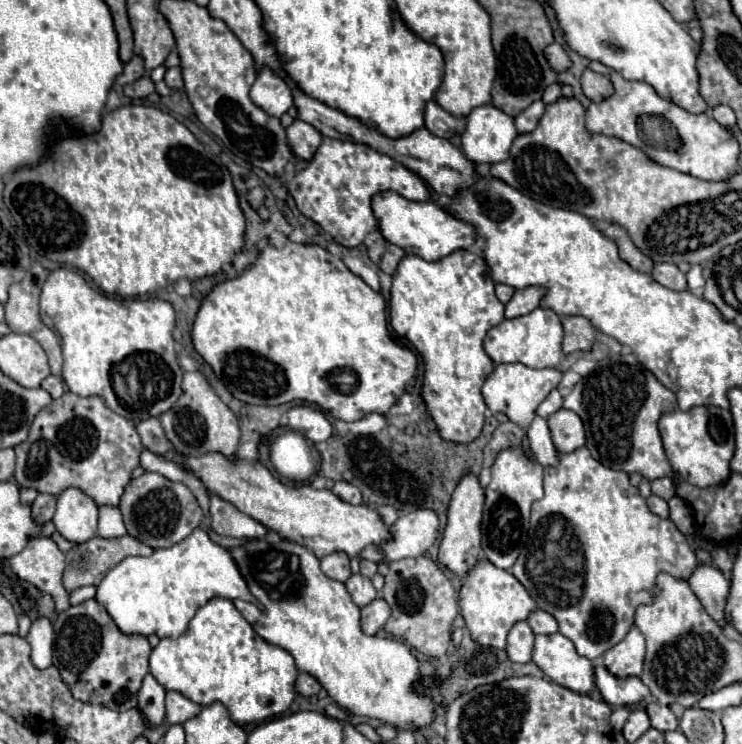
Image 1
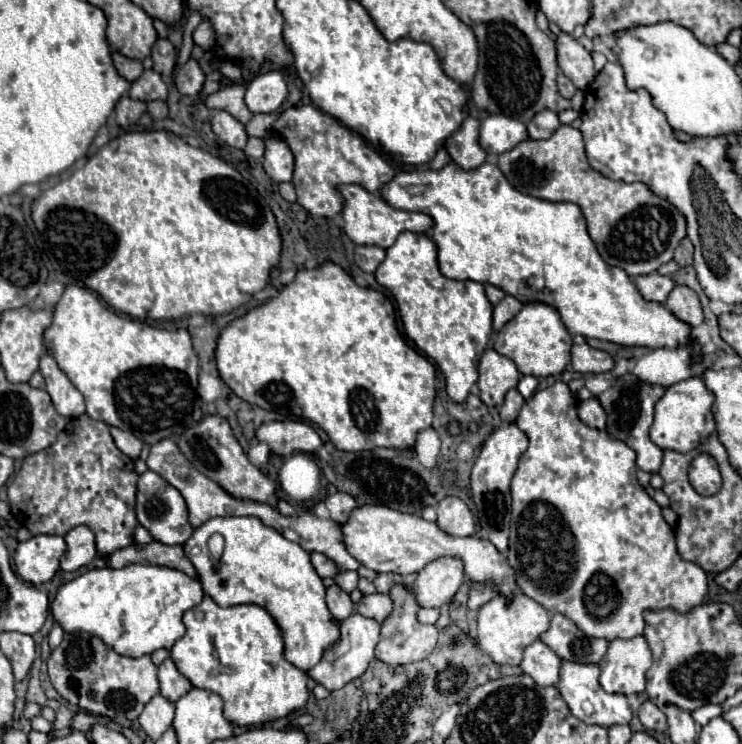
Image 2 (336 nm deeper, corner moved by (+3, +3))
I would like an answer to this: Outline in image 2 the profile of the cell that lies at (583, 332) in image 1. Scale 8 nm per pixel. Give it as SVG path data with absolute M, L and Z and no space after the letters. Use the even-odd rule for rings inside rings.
M574 344L572 346L572 368L580 374L600 374L600 372L610 372L614 368L614 358L604 352L590 348L588 344Z

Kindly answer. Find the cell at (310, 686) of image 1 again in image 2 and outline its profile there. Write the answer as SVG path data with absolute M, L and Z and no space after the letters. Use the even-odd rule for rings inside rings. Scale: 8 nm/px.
M354 612L340 626L340 640L324 652L322 660L312 670L308 670L308 676L314 678L318 684L322 684L326 690L342 688L344 684L348 684L350 680L354 680L366 672L370 660L374 658L374 648L378 644L378 638L380 638L380 624L376 620L370 620L370 618Z

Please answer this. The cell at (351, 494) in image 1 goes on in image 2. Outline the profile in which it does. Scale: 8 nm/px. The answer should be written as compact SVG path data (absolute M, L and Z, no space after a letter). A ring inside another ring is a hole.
M336 492L336 494L328 496L324 500L324 504L330 510L330 518L338 524L346 524L350 518L350 512L356 508L356 500L346 492Z

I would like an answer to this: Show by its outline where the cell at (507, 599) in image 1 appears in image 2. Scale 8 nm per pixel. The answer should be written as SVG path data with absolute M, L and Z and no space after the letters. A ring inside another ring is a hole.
M526 594L514 596L514 604L506 608L506 600L502 596L496 596L490 600L490 604L482 606L478 610L478 646L484 654L488 654L498 664L518 666L522 662L522 652L526 646L536 642L542 632L546 632L550 626L550 614L544 606L530 600Z

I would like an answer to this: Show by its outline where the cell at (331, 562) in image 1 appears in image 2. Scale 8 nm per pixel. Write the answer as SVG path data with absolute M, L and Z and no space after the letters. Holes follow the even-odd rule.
M336 584L328 588L326 604L328 604L328 610L330 610L332 622L336 622L336 624L342 624L354 612L354 604L352 604L350 596L346 592L342 592Z

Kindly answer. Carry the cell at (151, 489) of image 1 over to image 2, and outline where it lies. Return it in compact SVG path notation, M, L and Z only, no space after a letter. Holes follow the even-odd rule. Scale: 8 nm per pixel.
M146 470L138 478L138 494L136 494L136 516L138 524L142 524L154 540L162 544L184 544L192 536L192 526L188 522L188 512L186 512L186 502L182 494L170 486L162 476L158 476L152 470Z

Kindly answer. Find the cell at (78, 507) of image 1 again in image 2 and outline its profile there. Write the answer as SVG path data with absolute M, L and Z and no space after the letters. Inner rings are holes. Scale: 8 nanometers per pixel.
M76 526L66 534L66 544L68 550L60 560L60 568L66 572L74 572L86 564L90 564L96 558L96 544L94 544L94 534L86 526Z

